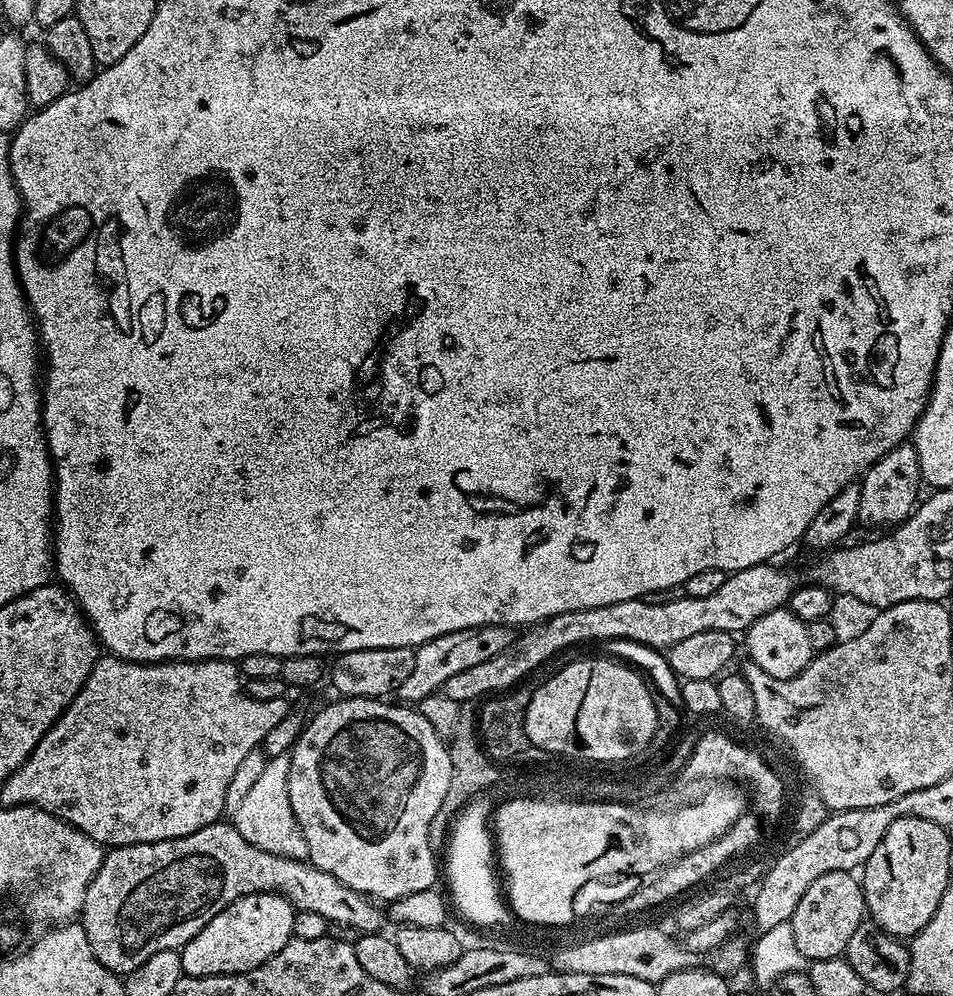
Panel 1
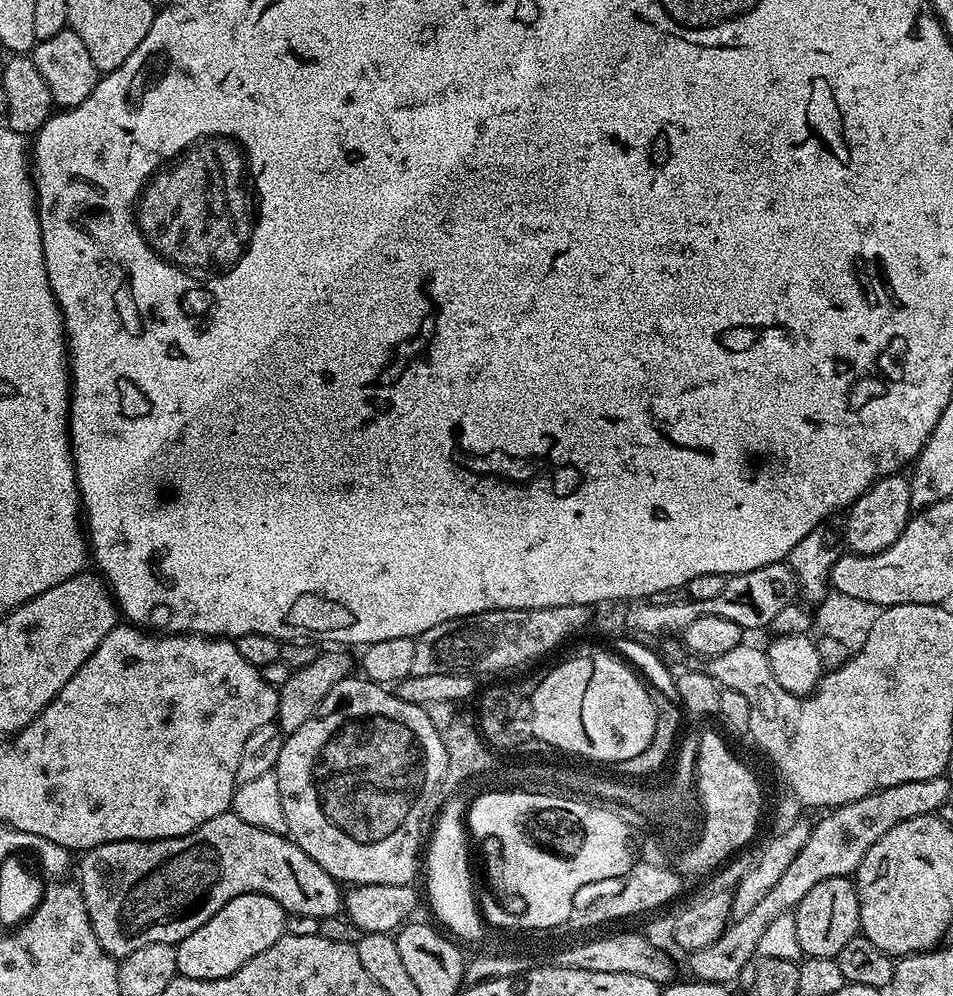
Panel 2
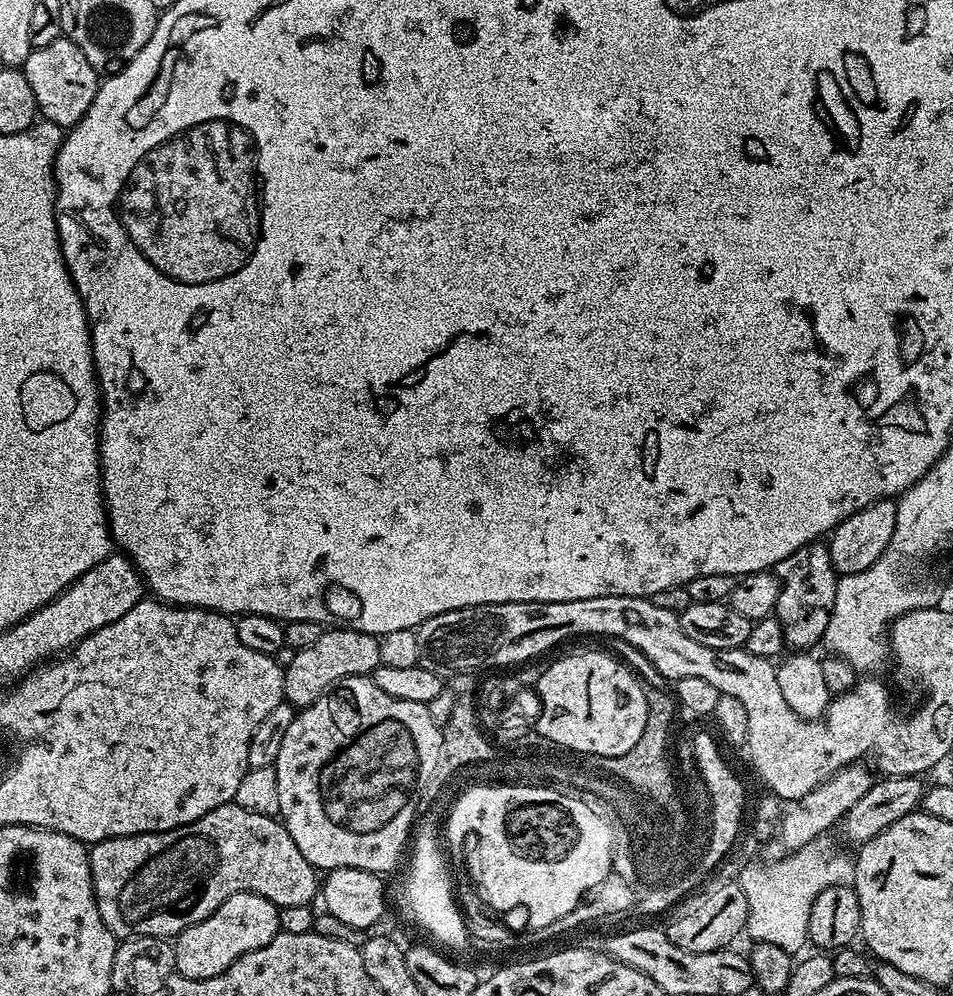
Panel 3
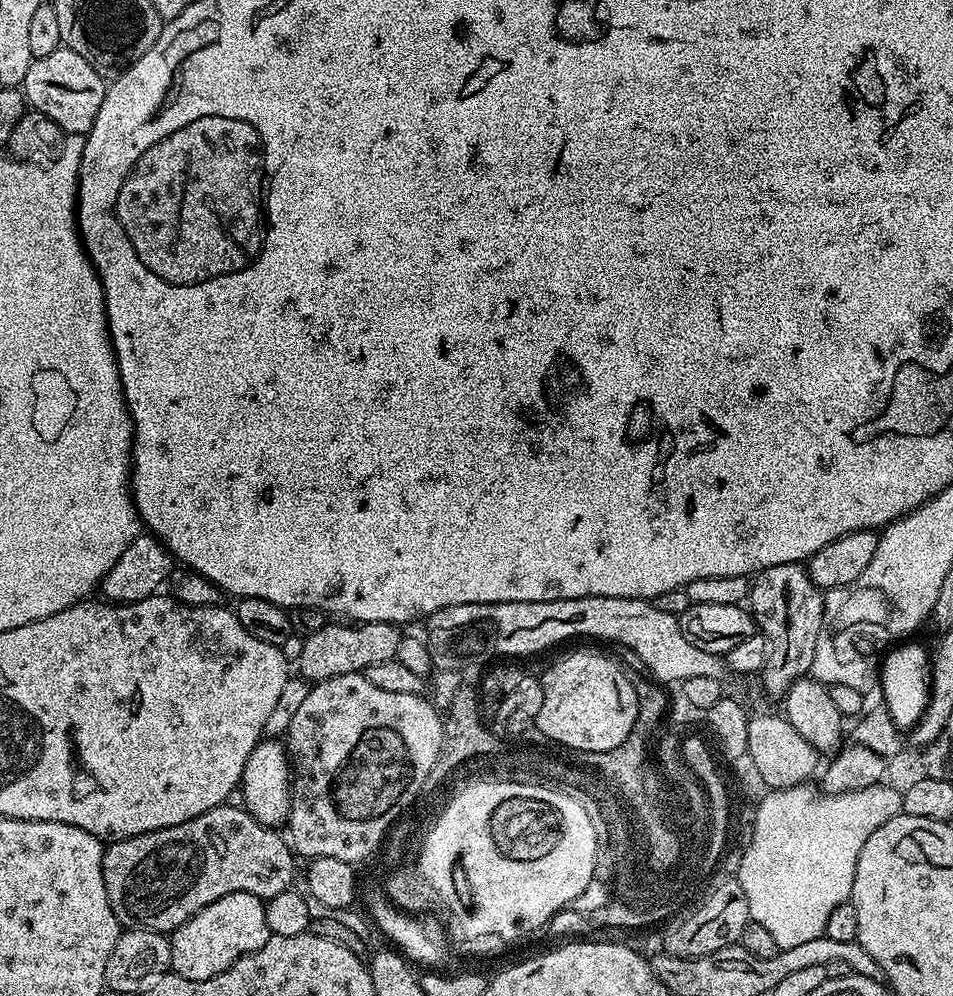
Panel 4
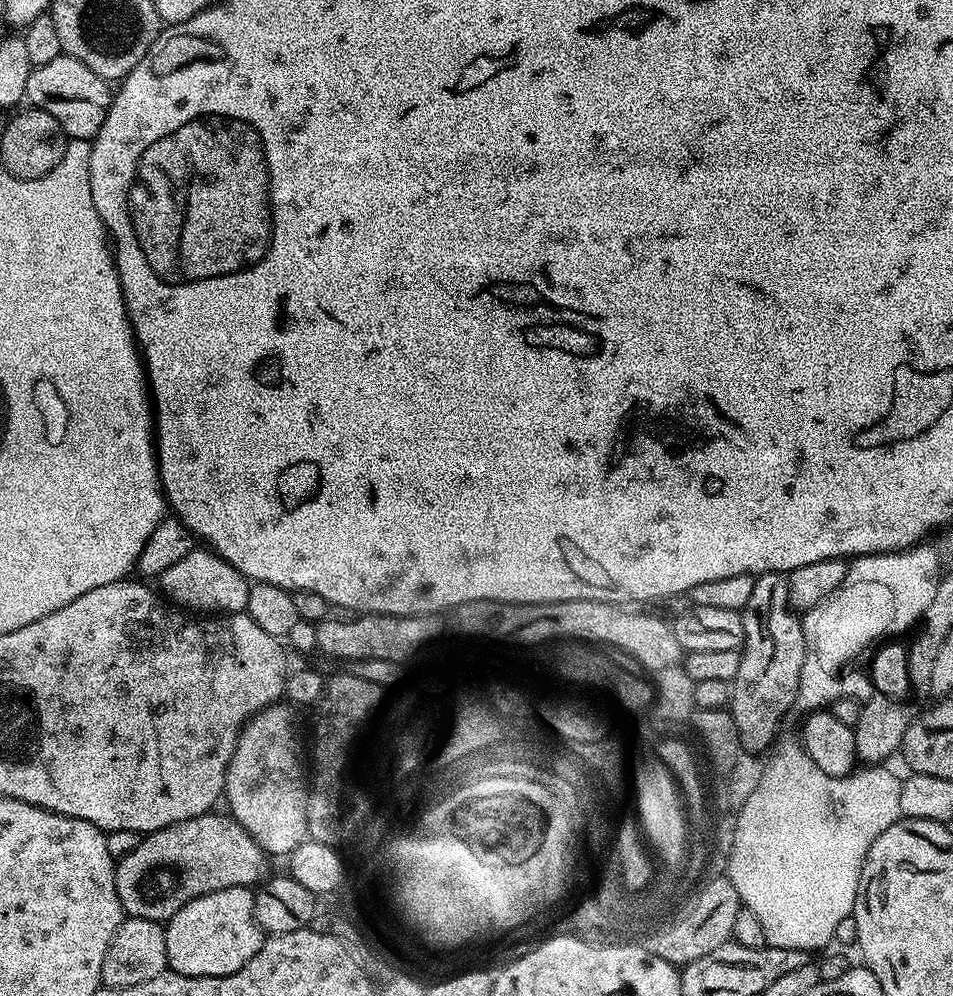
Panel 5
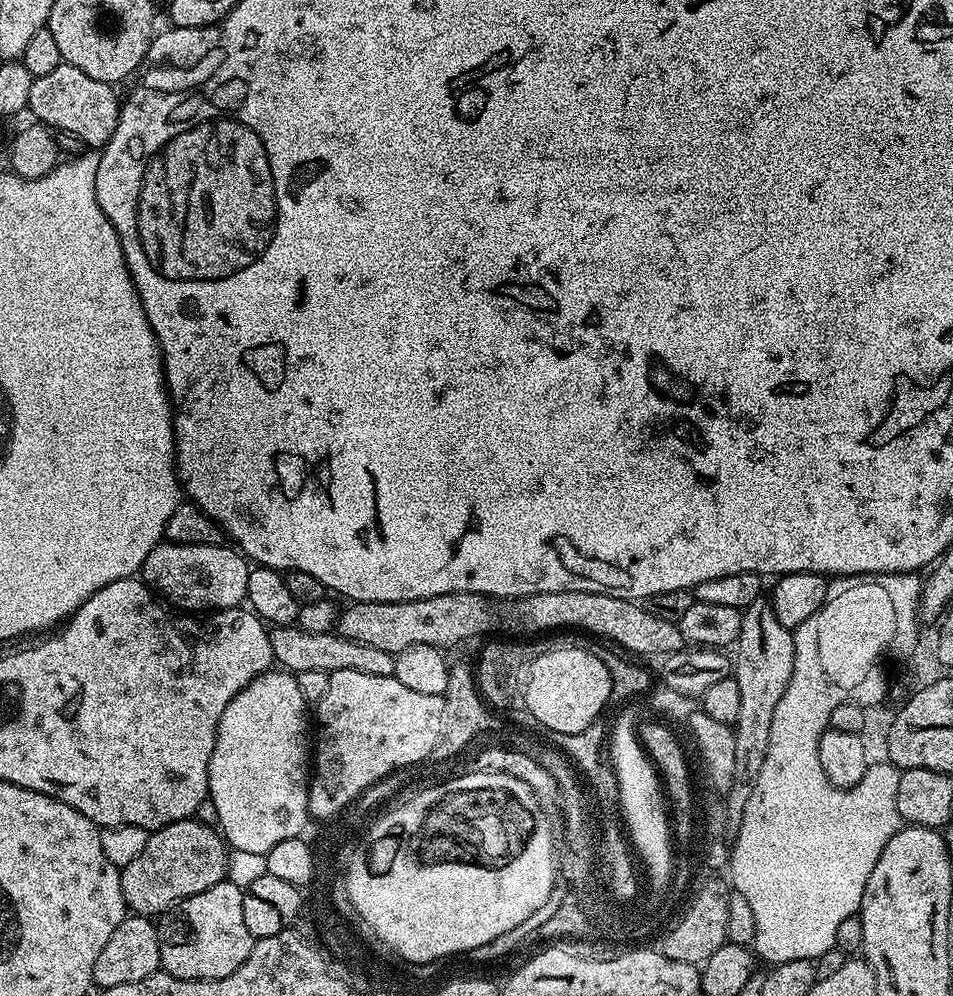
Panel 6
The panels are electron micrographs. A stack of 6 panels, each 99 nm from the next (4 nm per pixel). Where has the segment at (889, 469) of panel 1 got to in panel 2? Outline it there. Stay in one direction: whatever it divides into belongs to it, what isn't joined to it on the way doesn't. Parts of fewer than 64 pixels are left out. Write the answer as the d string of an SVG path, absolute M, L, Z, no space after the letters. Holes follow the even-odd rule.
M907 475L883 476L881 480L875 480L843 517L842 540L847 551L858 556L869 556L886 550L886 546L894 546L913 512L912 485Z

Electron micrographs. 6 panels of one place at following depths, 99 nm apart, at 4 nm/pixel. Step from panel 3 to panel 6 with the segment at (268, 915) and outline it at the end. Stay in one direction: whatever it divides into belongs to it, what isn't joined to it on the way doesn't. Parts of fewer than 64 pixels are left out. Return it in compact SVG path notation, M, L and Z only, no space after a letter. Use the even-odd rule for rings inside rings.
M227 878L219 880L210 890L194 894L178 902L159 917L156 933L160 943L160 967L179 980L217 980L226 978L250 958L254 937L246 930L246 918L242 918L242 898L245 889L234 886Z

